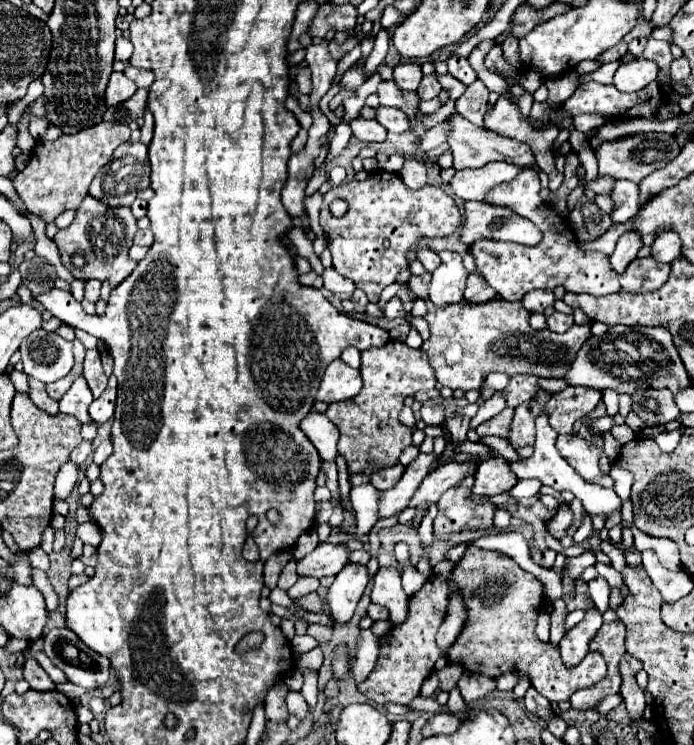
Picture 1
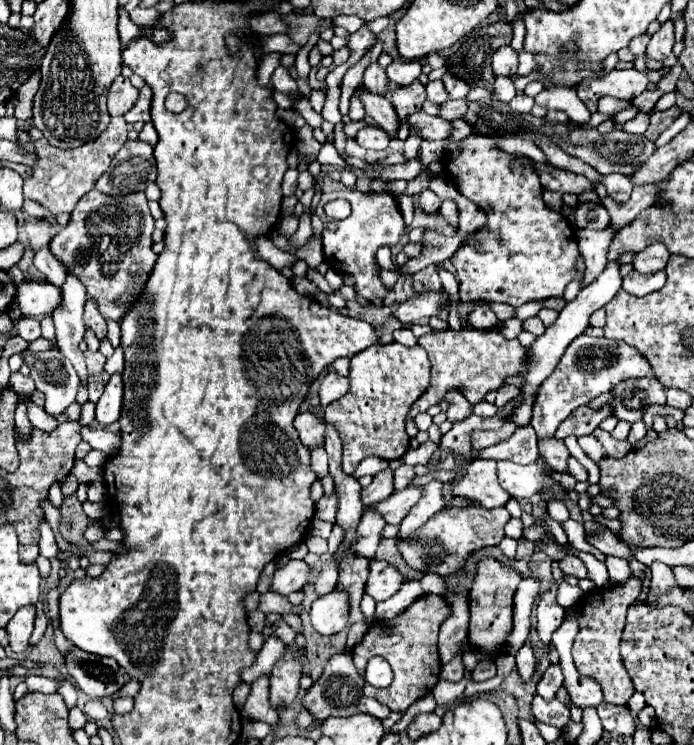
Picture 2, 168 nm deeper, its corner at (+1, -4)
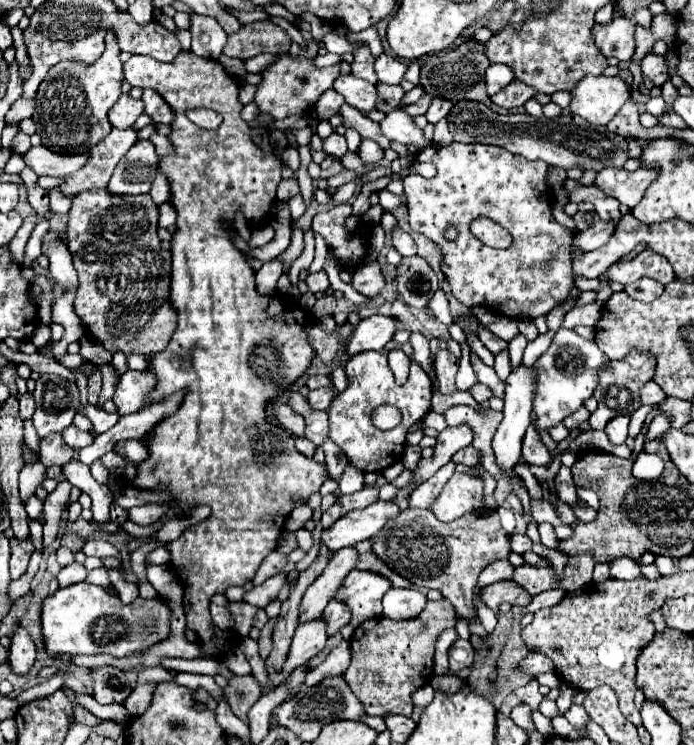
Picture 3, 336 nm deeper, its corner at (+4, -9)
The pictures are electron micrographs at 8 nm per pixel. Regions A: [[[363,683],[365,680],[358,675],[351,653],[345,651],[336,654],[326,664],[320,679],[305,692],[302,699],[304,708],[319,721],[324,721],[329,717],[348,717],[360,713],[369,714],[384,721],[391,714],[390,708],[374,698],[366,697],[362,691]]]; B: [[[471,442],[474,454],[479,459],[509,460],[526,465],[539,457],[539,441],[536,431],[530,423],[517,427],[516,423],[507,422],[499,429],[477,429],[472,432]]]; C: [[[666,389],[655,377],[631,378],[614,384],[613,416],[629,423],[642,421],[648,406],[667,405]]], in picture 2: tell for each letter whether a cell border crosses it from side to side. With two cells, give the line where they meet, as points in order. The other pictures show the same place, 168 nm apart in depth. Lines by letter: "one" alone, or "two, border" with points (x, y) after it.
A: one
B: two, border (517, 427), (513, 434), (505, 440), (474, 452)
C: one

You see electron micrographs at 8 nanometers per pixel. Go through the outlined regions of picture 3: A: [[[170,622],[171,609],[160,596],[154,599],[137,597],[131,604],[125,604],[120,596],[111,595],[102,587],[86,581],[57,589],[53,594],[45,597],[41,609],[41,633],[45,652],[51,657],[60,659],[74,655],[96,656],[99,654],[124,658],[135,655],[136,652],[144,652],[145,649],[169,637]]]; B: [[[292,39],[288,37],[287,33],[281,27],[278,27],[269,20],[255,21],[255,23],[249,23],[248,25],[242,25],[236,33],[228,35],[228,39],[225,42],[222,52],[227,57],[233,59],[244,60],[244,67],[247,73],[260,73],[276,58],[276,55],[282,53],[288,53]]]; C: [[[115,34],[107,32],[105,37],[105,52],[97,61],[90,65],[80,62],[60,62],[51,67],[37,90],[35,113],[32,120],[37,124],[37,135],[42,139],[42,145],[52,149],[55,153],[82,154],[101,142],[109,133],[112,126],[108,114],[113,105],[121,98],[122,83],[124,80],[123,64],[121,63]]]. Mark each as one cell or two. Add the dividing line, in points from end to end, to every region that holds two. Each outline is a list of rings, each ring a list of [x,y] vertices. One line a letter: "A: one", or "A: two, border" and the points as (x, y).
A: one
B: two, border (275, 55), (263, 52), (244, 60)
C: one

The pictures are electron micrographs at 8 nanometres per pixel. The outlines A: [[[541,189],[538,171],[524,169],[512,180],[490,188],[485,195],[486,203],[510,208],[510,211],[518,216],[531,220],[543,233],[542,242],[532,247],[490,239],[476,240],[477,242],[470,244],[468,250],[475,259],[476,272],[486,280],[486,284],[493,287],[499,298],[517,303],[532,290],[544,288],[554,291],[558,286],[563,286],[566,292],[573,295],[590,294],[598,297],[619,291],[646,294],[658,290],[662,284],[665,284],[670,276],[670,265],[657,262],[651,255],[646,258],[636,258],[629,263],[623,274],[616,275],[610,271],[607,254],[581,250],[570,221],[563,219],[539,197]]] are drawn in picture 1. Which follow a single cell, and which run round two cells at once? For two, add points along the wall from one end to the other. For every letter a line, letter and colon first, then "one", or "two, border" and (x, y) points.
A: one

